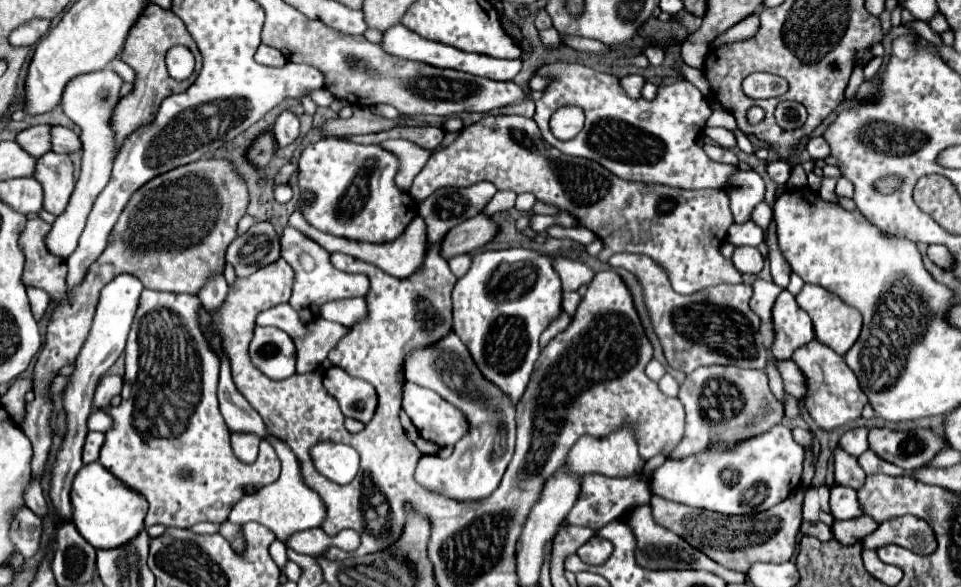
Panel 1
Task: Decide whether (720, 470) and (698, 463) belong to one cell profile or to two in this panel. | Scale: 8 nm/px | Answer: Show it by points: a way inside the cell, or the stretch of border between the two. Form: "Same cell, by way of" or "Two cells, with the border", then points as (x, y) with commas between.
Same cell, by way of (712, 459)

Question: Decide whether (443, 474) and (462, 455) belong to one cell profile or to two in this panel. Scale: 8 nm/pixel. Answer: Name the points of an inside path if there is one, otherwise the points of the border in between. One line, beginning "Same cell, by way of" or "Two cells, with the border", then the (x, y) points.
Same cell, by way of (452, 465)

